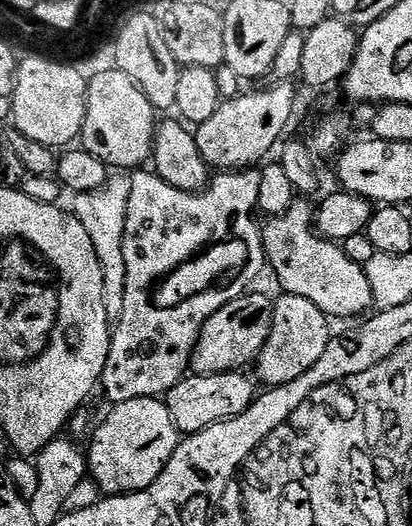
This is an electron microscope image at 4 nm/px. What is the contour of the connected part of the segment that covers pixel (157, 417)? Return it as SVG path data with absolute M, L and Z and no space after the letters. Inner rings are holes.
M161 398L133 399L123 403L115 403L109 408L106 420L94 431L88 450L88 475L98 484L99 492L111 495L129 495L131 491L148 489L160 477L160 473L168 465L172 453L180 442L180 433L168 413L165 402Z

